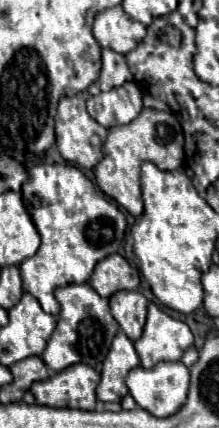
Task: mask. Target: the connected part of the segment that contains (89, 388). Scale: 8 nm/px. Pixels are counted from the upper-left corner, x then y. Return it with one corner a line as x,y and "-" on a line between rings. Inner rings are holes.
74,364
48,380
32,384
30,392
36,402
50,408
96,408
96,386
100,374
88,364

